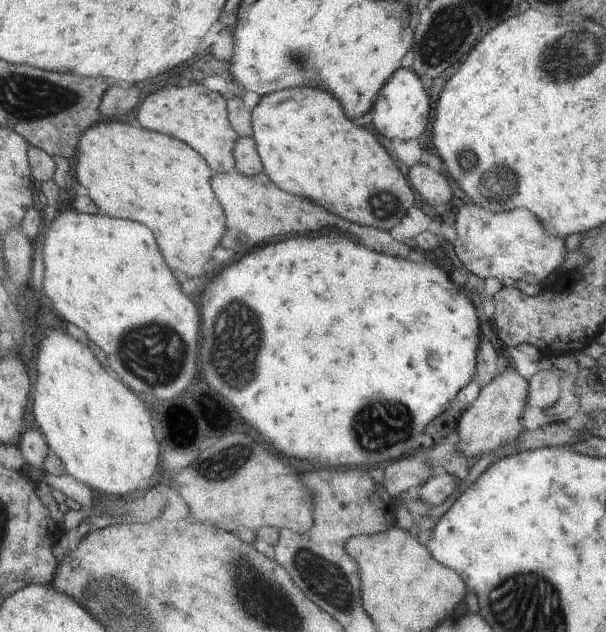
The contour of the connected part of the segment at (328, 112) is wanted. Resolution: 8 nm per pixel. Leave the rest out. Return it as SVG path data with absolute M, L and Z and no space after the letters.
M290 89L265 95L252 110L254 139L265 172L280 189L320 203L348 221L390 232L413 206L414 193L378 137L352 123L342 103L322 89Z

